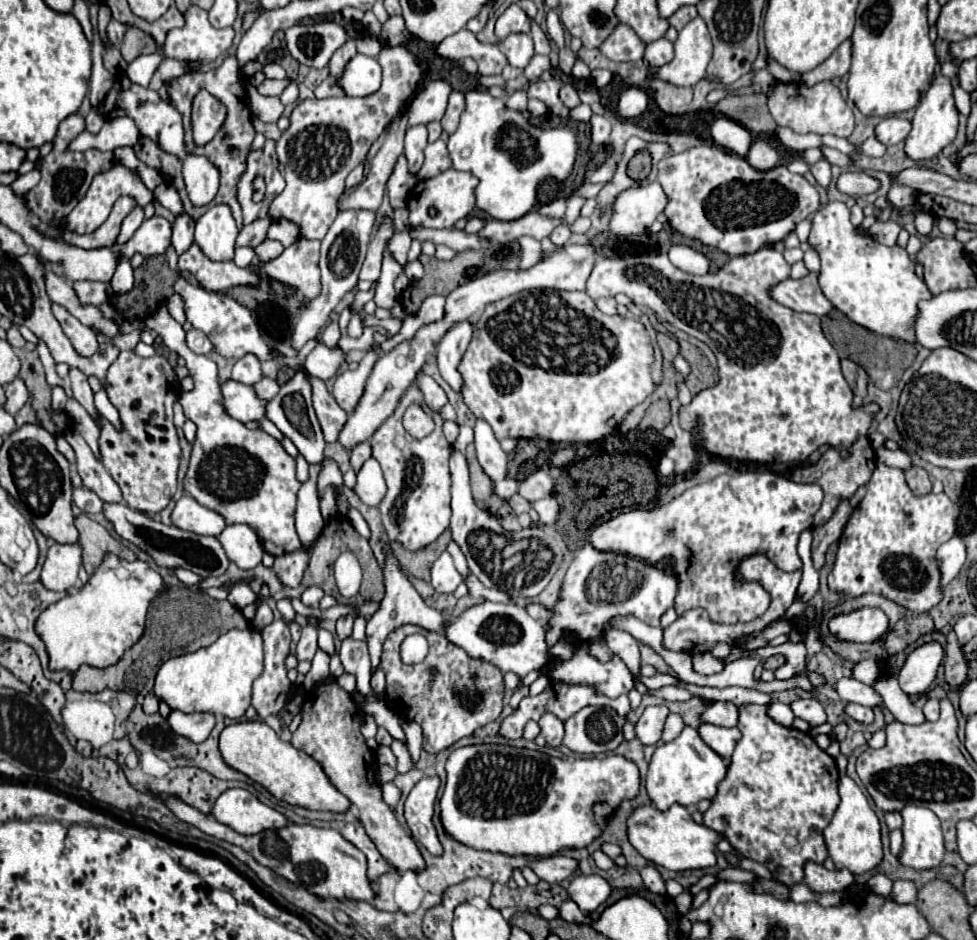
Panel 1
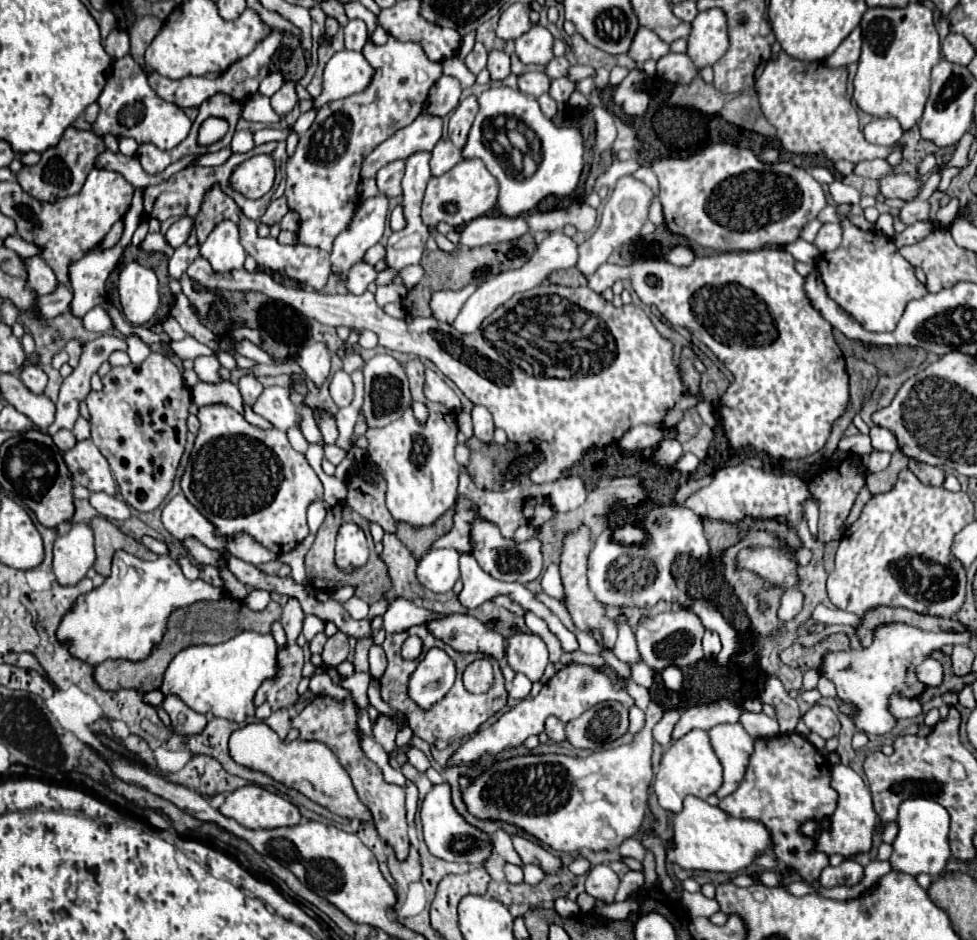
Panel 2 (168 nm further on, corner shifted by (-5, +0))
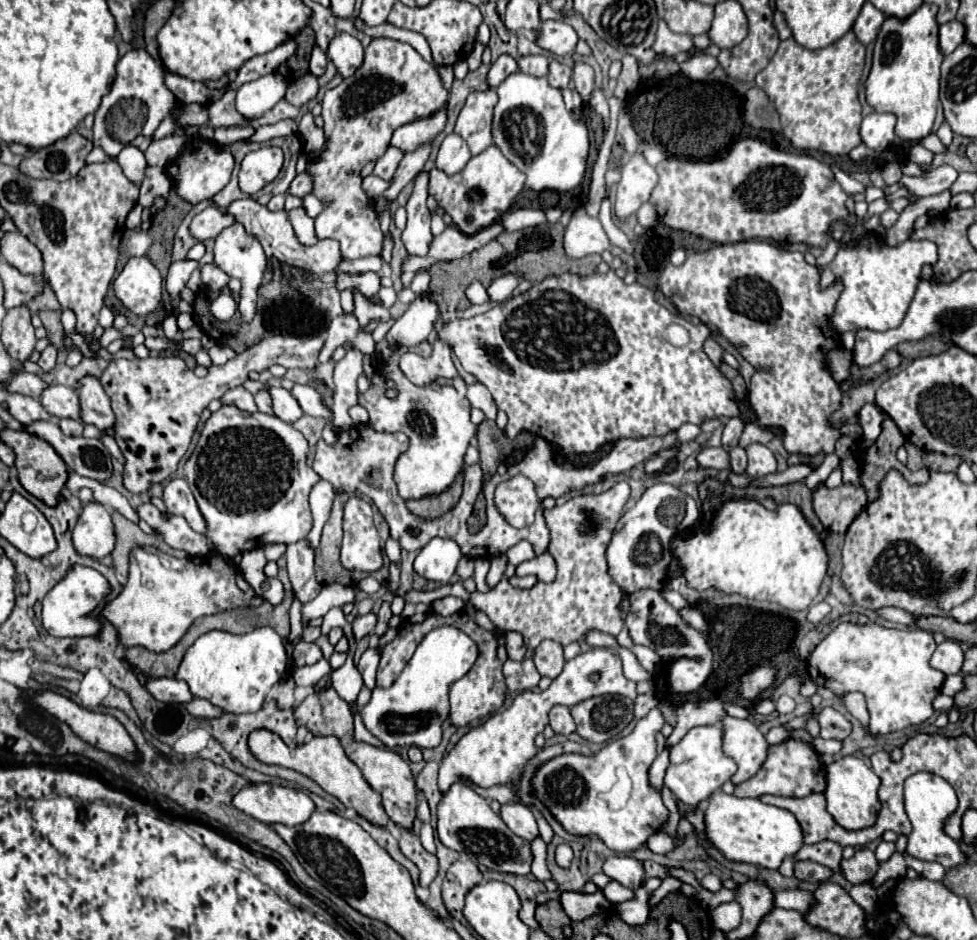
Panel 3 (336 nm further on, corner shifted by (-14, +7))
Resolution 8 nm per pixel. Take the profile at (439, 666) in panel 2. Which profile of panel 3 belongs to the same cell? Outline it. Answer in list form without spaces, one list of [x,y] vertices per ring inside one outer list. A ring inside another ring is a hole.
[[[437,627],[425,635],[415,655],[389,689],[373,689],[371,701],[361,707],[365,727],[385,745],[401,747],[437,747],[441,727],[449,715],[449,689],[475,663],[475,643],[457,627]]]

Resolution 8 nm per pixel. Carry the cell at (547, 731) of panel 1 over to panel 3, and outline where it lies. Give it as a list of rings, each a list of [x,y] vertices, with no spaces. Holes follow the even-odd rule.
[[[555,705],[549,711],[549,725],[559,735],[571,735],[575,731],[575,721],[573,721],[573,717],[565,705]]]

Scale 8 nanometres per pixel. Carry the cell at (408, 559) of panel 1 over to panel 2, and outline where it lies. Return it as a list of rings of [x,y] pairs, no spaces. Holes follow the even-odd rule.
[[[450,508],[446,514],[442,514],[442,518],[438,518],[438,522],[434,522],[434,526],[422,526],[422,528],[414,528],[414,526],[406,526],[406,522],[398,522],[396,536],[406,548],[414,552],[416,558],[420,558],[430,550],[436,538],[444,536],[452,528],[452,516],[454,510]]]

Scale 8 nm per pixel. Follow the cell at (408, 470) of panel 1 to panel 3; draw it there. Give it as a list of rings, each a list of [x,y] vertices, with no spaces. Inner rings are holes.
[[[423,341],[415,349],[399,347],[397,353],[391,357],[389,373],[401,389],[401,393],[395,401],[385,397],[385,391],[383,391],[385,371],[379,369],[373,379],[375,385],[365,395],[359,395],[359,403],[369,413],[369,427],[377,429],[379,433],[383,429],[397,429],[409,437],[411,445],[409,445],[407,453],[403,453],[395,465],[395,483],[397,483],[399,495],[405,501],[409,501],[409,499],[437,497],[453,485],[457,475],[463,471],[463,465],[465,465],[463,457],[469,447],[469,439],[475,435],[477,427],[469,419],[471,403],[467,403],[467,397],[465,397],[467,385],[463,383],[463,379],[453,379],[453,381],[443,379],[439,383],[433,383],[427,389],[415,387],[399,369],[399,357],[405,351],[415,351],[421,357],[429,357],[431,345],[427,341]]]

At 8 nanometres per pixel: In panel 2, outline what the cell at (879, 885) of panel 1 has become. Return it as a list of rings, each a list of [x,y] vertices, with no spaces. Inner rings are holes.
[[[908,798],[900,804],[898,810],[898,836],[892,844],[892,856],[890,864],[894,870],[918,876],[918,874],[930,874],[938,876],[948,858],[950,858],[950,846],[948,846],[948,824],[950,824],[950,814],[946,808],[938,802],[930,802],[928,798]]]

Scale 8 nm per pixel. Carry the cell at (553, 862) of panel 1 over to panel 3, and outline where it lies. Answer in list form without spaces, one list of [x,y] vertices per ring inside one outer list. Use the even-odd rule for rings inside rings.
[[[521,803],[503,805],[501,819],[515,835],[519,835],[525,841],[533,841],[535,837],[539,837],[539,829],[537,829],[537,821],[535,821],[533,813],[527,807],[523,807]]]

